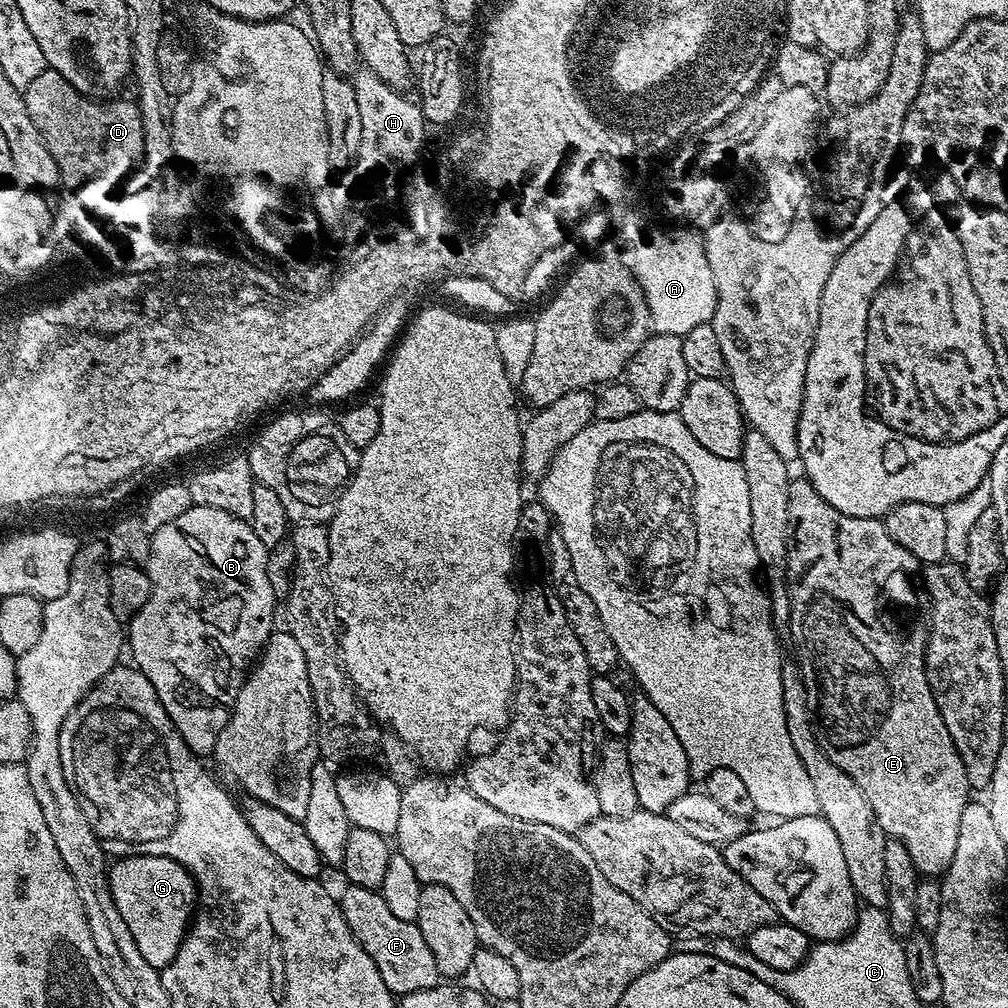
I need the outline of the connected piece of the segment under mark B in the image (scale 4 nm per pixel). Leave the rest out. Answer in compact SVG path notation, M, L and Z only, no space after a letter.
M193 506L186 509L182 514L178 514L178 518L174 518L174 522L166 522L166 526L162 526L158 531L151 533L150 539L152 552L148 555L146 571L152 583L152 593L146 606L142 606L142 610L133 616L127 625L126 640L130 648L132 644L132 656L136 659L133 660L135 667L139 668L144 673L145 678L154 686L156 696L162 702L168 717L176 723L178 734L184 739L188 749L197 754L211 753L216 747L218 734L232 716L232 707L238 698L238 690L244 685L244 678L250 665L259 657L265 642L274 631L272 611L275 608L277 611L278 599L271 590L270 581L266 576L269 549L264 548L262 542L258 542L254 530L249 526L247 520L240 520L222 510L214 510L210 506L202 506L201 508Z

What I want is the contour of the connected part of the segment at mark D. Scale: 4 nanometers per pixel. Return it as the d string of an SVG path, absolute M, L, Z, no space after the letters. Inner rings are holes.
M51 70L38 74L38 78L34 78L34 82L30 82L30 86L23 89L23 93L26 110L30 110L34 126L38 126L54 162L58 162L63 187L85 188L86 191L92 192L94 199L104 200L112 191L115 193L141 163L144 155L144 135L140 106L135 99L112 98L107 102L97 102L80 95L74 90L74 86L70 86L70 82L66 82L66 78L62 78L62 74Z

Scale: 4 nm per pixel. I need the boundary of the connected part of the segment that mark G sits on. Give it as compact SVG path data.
M126 856L107 869L108 889L112 892L114 906L122 914L122 922L134 934L142 958L150 966L162 969L178 954L180 944L190 927L194 909L198 904L198 889L182 865L168 856Z

